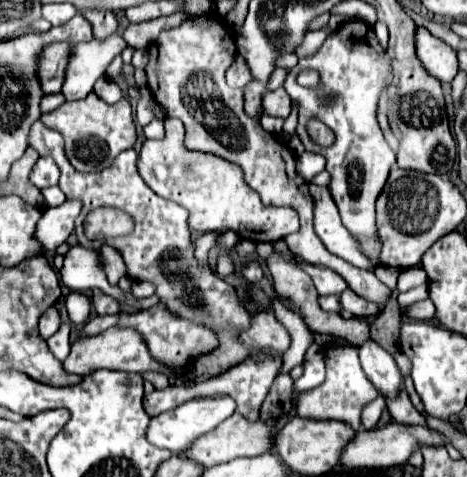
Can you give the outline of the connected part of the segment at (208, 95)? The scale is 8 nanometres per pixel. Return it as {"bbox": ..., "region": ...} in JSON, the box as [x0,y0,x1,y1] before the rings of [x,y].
{"bbox":[148,16,392,312],"region":[[[200,16],[196,22],[202,26],[178,26],[162,32],[154,42],[158,52],[156,64],[148,66],[148,88],[164,108],[166,118],[180,118],[184,122],[186,150],[214,154],[232,164],[238,164],[244,172],[246,184],[260,194],[264,204],[294,208],[300,216],[300,230],[284,238],[292,254],[308,264],[326,266],[338,272],[358,296],[378,304],[382,312],[392,296],[392,290],[382,284],[374,272],[360,270],[326,250],[312,228],[314,206],[310,200],[308,182],[298,176],[296,158],[288,144],[274,136],[266,136],[244,112],[242,90],[232,90],[226,86],[224,72],[236,56],[234,32],[230,32],[228,26],[220,26],[220,20],[212,16]]]}

